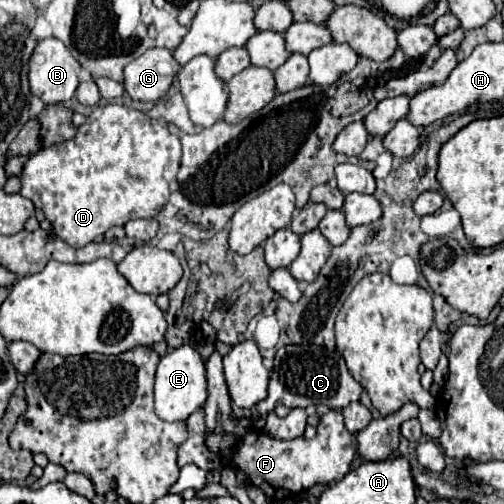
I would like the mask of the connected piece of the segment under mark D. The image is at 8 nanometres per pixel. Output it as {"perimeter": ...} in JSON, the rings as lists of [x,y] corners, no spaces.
{"perimeter":[[[119,104],[97,106],[75,138],[39,150],[31,156],[21,174],[21,196],[41,208],[51,222],[59,240],[73,248],[83,248],[95,242],[113,226],[125,226],[133,218],[153,218],[169,200],[169,186],[177,178],[181,164],[181,142],[167,130],[161,120],[155,120],[139,110]]]}

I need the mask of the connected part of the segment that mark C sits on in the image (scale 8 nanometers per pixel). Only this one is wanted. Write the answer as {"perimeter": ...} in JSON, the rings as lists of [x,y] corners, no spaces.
{"perimeter":[[[283,346],[275,354],[275,366],[269,376],[269,396],[255,406],[253,420],[273,414],[277,406],[307,408],[309,404],[321,404],[331,410],[345,408],[349,402],[361,400],[363,388],[349,374],[341,352],[317,346]]]}

